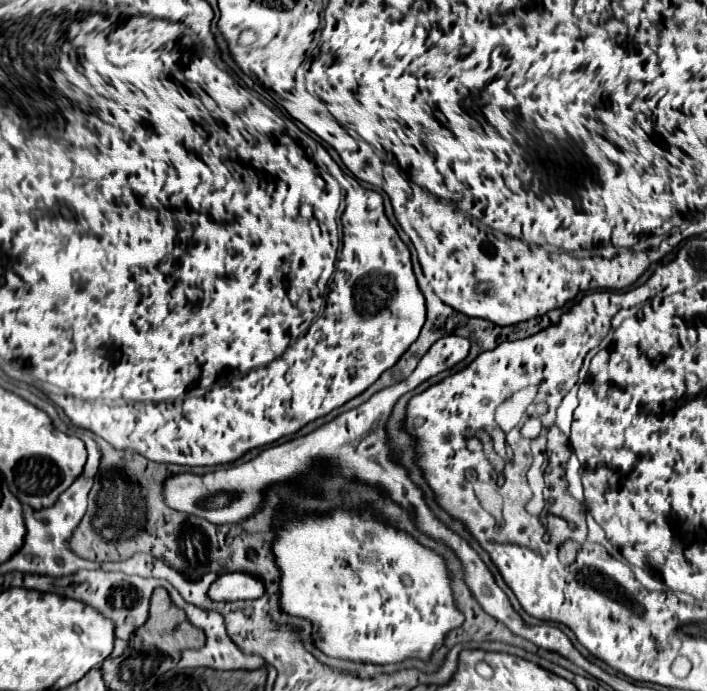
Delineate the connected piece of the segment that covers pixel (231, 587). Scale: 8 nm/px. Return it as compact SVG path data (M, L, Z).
M244 571L222 573L210 587L210 597L216 601L236 601L236 599L258 599L264 595L264 583L256 575Z

